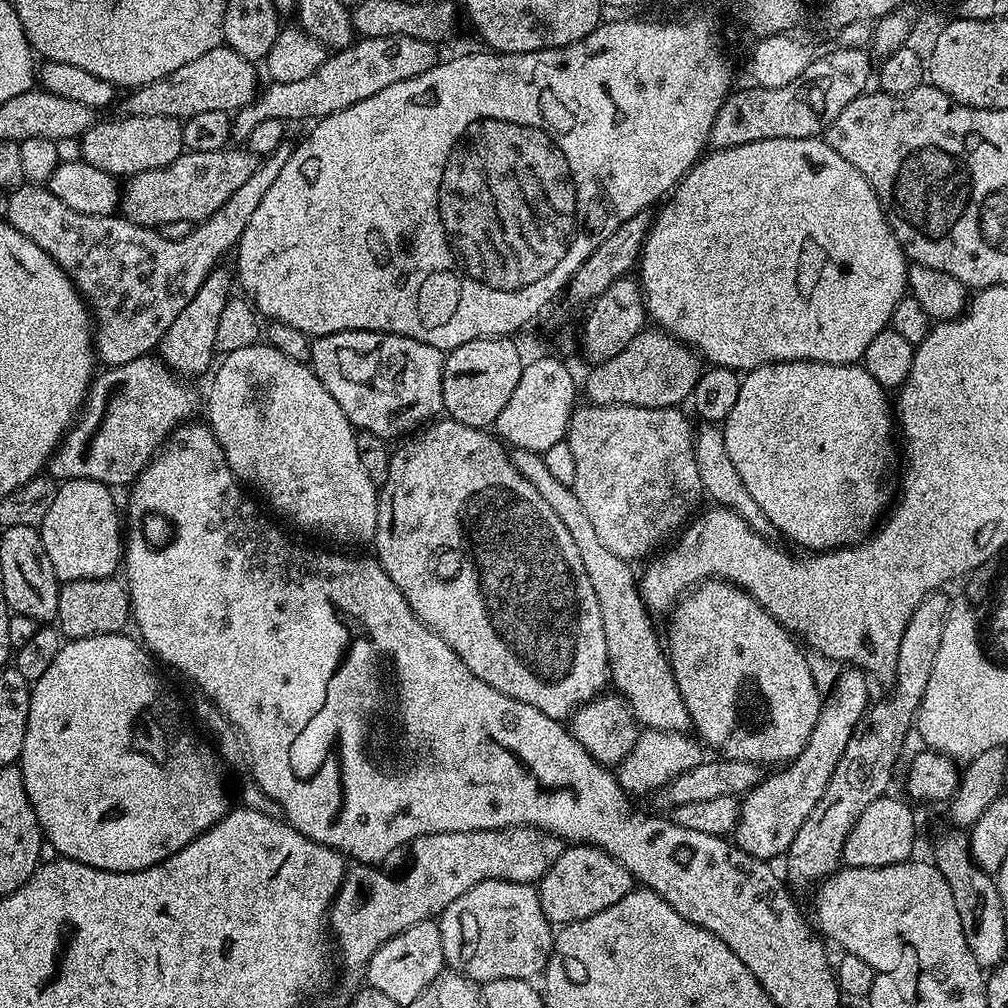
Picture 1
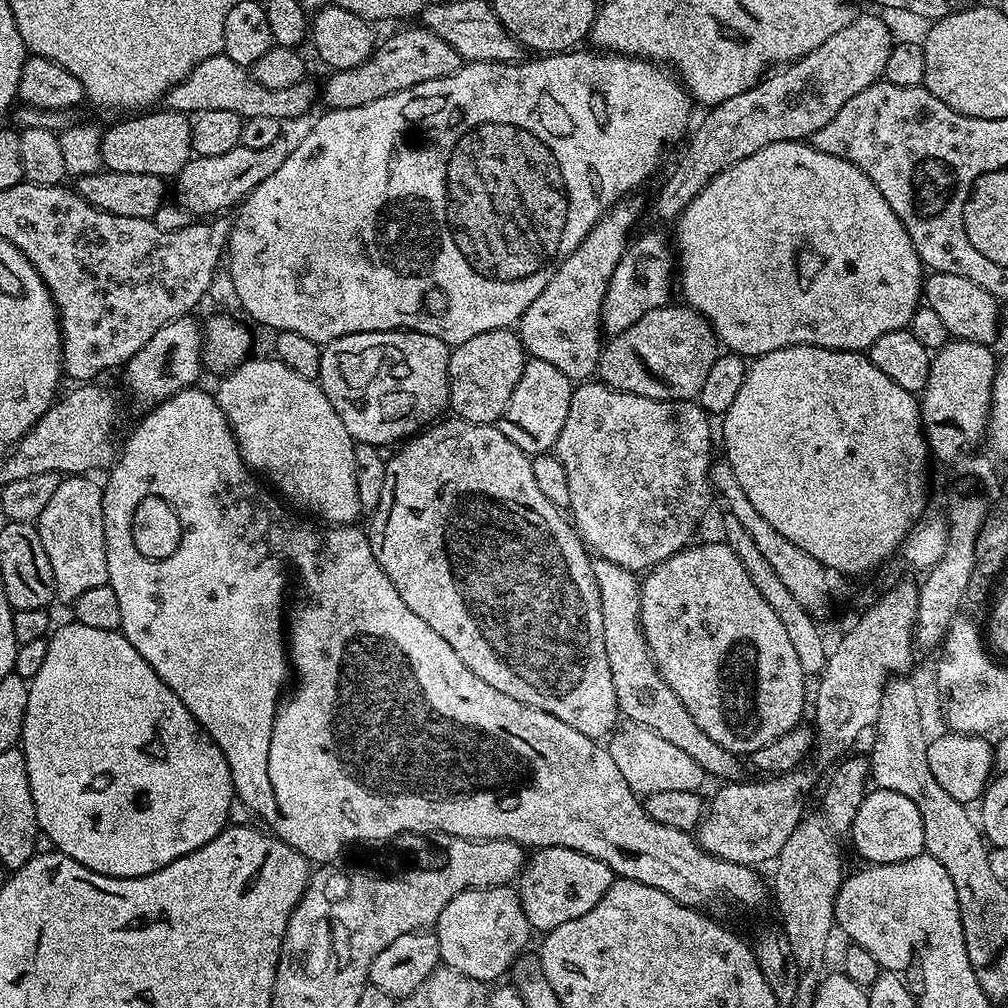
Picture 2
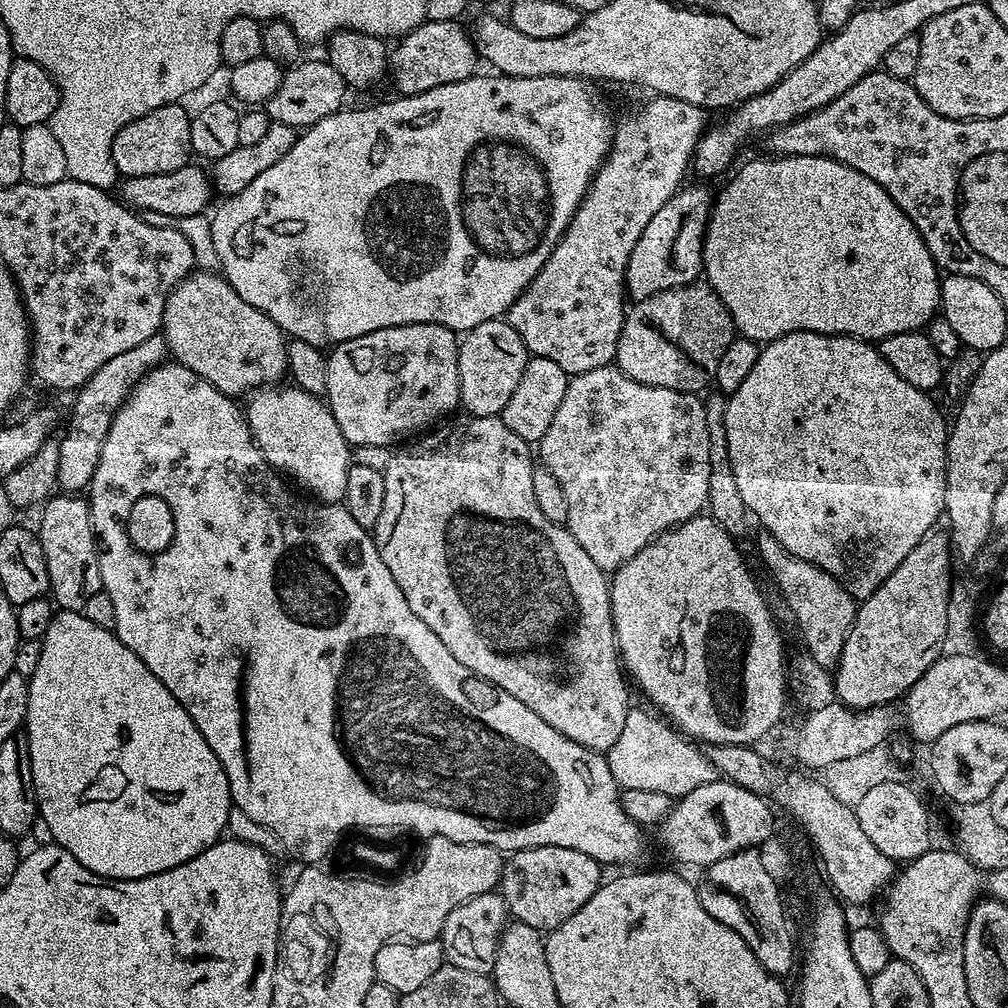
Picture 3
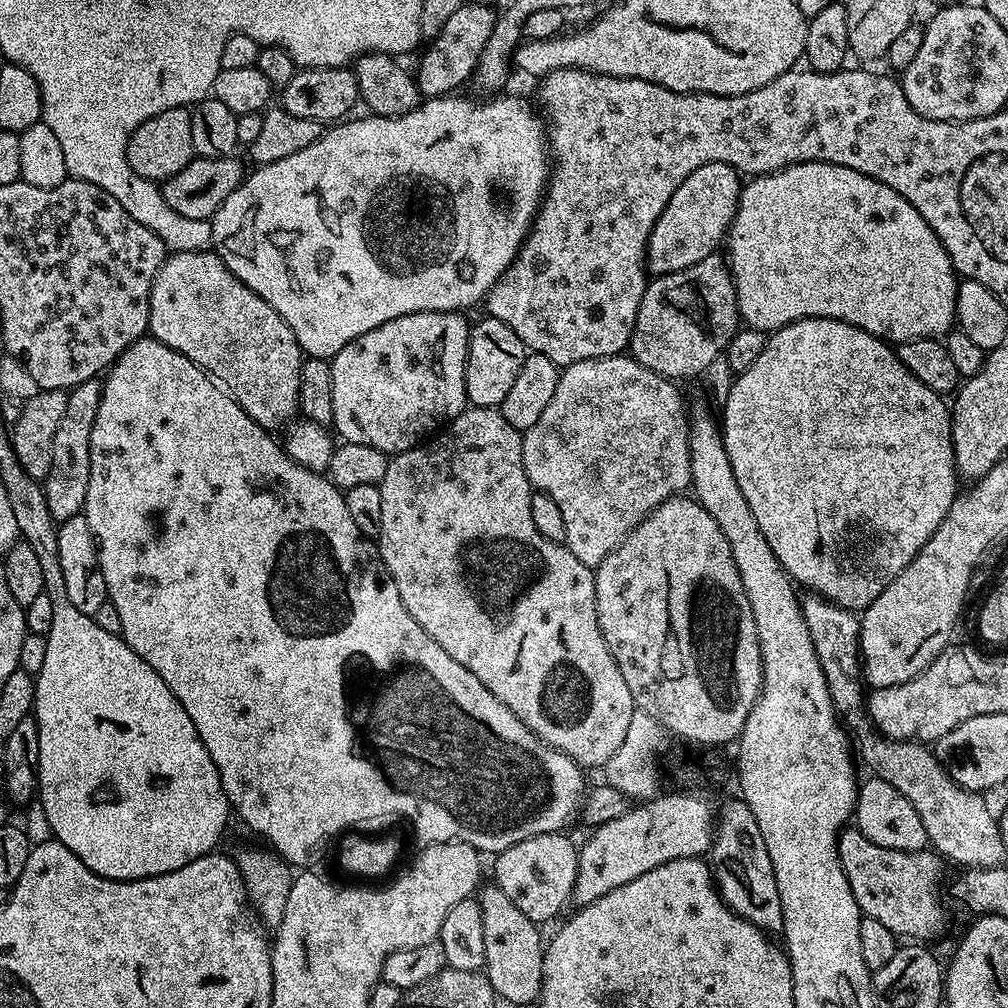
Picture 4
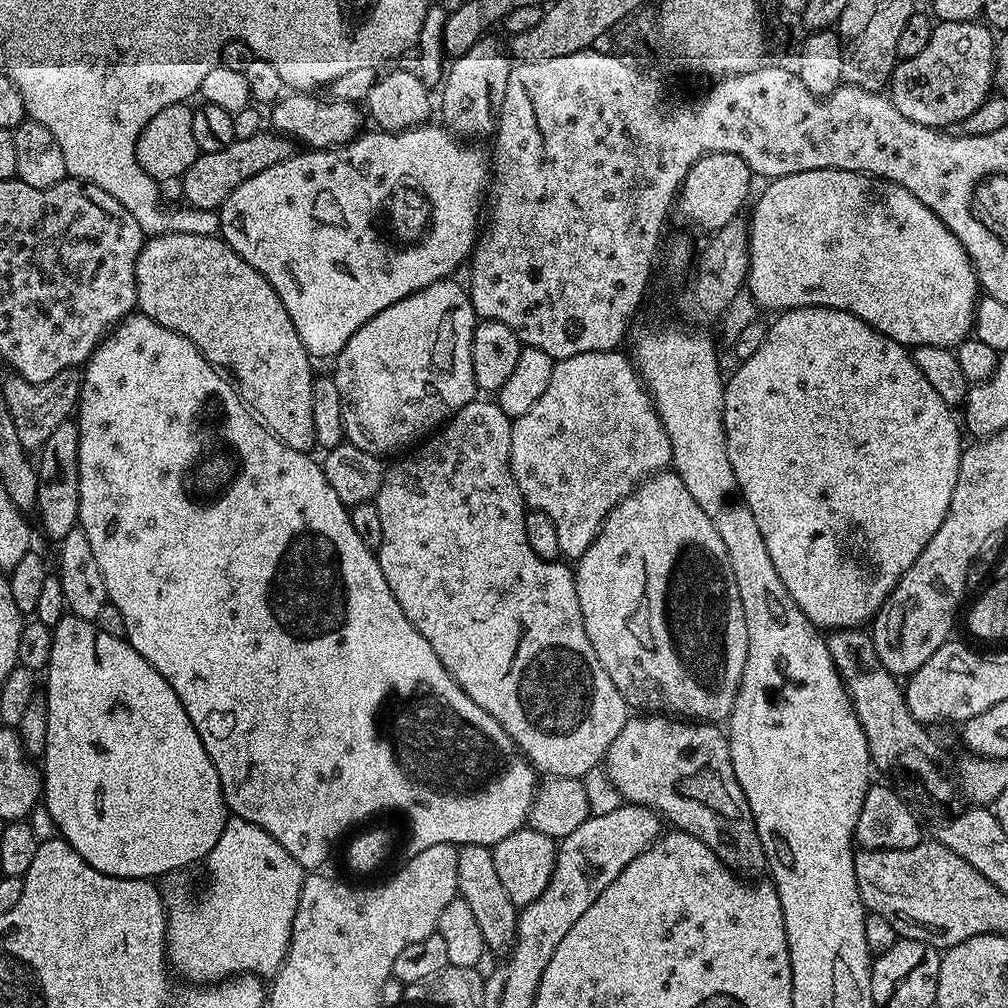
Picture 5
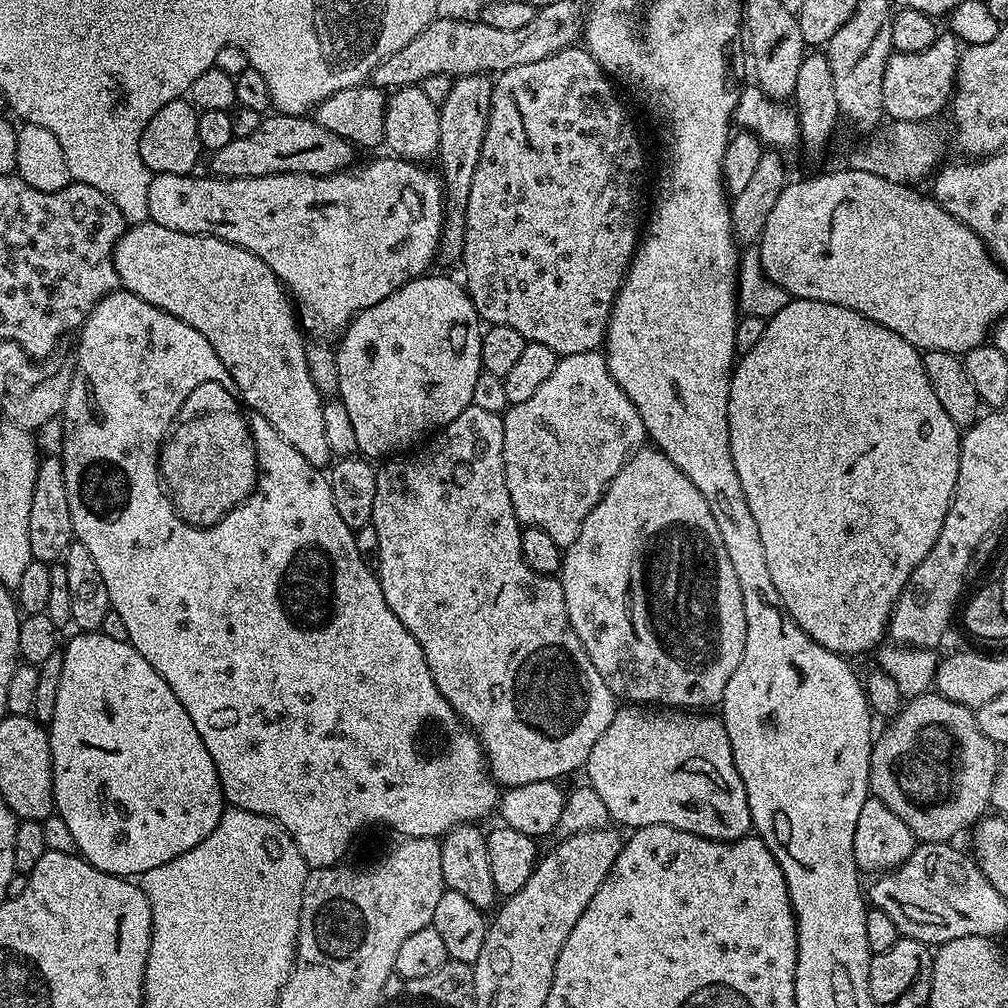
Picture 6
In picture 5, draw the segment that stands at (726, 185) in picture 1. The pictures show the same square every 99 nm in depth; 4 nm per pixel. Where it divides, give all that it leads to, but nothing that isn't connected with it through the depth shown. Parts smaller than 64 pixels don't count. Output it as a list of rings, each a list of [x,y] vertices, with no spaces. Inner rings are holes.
[[[823,168],[822,170],[806,170],[802,174],[786,174],[777,176],[764,188],[764,193],[751,205],[752,218],[748,225],[749,230],[749,272],[746,288],[753,296],[757,309],[776,308],[775,310],[787,310],[790,308],[833,308],[834,310],[846,310],[862,322],[866,322],[874,330],[886,334],[894,342],[917,348],[918,346],[942,346],[955,349],[956,345],[969,339],[974,328],[976,318],[976,306],[978,303],[978,285],[976,283],[976,271],[972,265],[972,259],[966,254],[962,242],[951,232],[944,223],[910,190],[906,190],[901,184],[895,184],[889,180],[879,180],[876,176],[863,176],[860,172],[850,170],[838,170],[837,168]]]

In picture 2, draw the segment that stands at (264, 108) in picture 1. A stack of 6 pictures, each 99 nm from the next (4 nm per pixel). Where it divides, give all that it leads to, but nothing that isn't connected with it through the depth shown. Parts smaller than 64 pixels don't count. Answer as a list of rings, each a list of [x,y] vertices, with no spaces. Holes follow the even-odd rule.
[[[415,27],[408,28],[405,32],[396,32],[385,40],[383,37],[370,58],[362,62],[362,66],[341,72],[333,71],[324,88],[322,84],[323,103],[325,100],[329,109],[361,108],[366,106],[366,102],[378,102],[378,98],[386,98],[410,86],[454,75],[462,66],[460,55],[454,50],[454,46],[450,46],[450,42],[442,42],[442,38],[438,38],[438,34],[434,34],[429,28]]]

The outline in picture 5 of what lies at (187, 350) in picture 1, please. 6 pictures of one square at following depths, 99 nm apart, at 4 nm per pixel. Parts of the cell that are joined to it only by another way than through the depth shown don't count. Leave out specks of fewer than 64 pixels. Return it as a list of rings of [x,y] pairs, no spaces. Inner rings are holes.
[[[75,419],[63,420],[54,430],[54,434],[50,434],[50,438],[46,438],[43,448],[39,449],[38,456],[40,456],[40,460],[38,459],[36,464],[38,498],[34,512],[35,515],[40,515],[40,524],[44,527],[45,534],[52,539],[52,542],[58,542],[62,538],[66,538],[66,534],[70,534],[70,530],[78,527],[80,518],[80,507],[78,506],[78,426]]]

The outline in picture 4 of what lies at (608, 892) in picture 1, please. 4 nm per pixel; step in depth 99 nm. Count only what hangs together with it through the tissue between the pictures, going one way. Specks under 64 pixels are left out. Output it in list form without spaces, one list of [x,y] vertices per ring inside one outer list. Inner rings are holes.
[[[551,832],[550,834],[538,834],[534,838],[526,838],[526,842],[514,842],[506,850],[495,853],[494,860],[496,865],[493,866],[494,883],[526,914],[526,918],[543,922],[543,920],[552,920],[564,907],[567,906],[568,900],[573,899],[572,891],[576,885],[576,875],[578,874],[578,858],[580,857],[577,845],[572,845],[572,840],[564,832]]]

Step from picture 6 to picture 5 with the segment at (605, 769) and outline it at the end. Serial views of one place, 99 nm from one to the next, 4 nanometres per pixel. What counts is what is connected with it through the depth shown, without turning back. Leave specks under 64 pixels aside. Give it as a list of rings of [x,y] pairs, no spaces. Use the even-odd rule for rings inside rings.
[[[636,714],[618,730],[618,738],[614,738],[602,767],[610,782],[614,782],[621,801],[649,808],[667,823],[669,820],[673,829],[698,838],[698,842],[710,846],[716,857],[737,874],[765,871],[764,847],[758,838],[750,802],[746,802],[746,794],[742,794],[742,786],[738,786],[738,778],[734,778],[730,746],[723,727],[712,722],[689,722],[668,714]]]

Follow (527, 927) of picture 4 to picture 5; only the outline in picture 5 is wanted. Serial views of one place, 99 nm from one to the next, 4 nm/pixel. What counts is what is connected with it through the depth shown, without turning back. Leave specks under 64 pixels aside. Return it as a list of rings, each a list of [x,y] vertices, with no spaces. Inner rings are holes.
[[[466,844],[458,851],[458,893],[459,899],[470,906],[478,927],[482,929],[485,949],[503,953],[511,949],[516,938],[516,918],[518,909],[510,902],[510,894],[502,887],[498,873],[494,871],[492,849],[486,844]]]

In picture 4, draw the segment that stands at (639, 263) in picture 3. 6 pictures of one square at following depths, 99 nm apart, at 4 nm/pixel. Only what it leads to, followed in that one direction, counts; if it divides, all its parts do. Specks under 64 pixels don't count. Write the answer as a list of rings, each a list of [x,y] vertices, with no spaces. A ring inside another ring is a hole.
[[[710,162],[691,171],[685,182],[671,195],[648,239],[646,268],[653,277],[665,276],[715,253],[727,237],[740,201],[741,173],[729,164]]]

